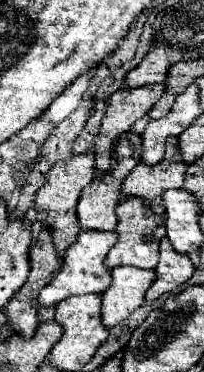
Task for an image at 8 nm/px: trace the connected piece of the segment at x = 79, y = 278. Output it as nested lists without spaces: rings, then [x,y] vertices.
[[[80,231],[76,237],[76,243],[68,247],[64,253],[64,263],[56,277],[40,291],[38,303],[42,307],[50,307],[60,303],[62,299],[68,299],[72,295],[86,295],[86,293],[102,293],[106,287],[110,287],[110,271],[104,267],[106,253],[116,243],[118,235],[114,231]]]

